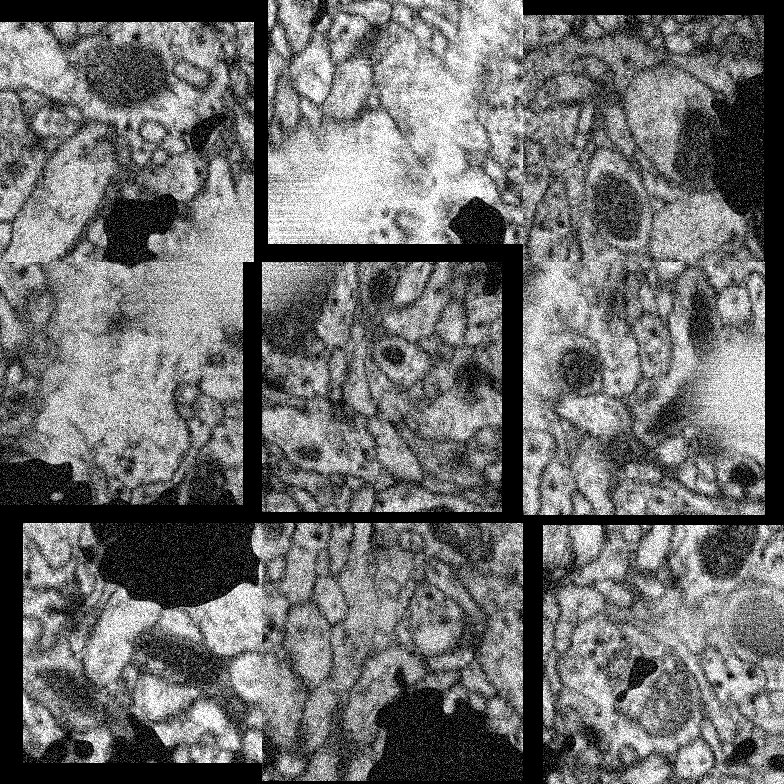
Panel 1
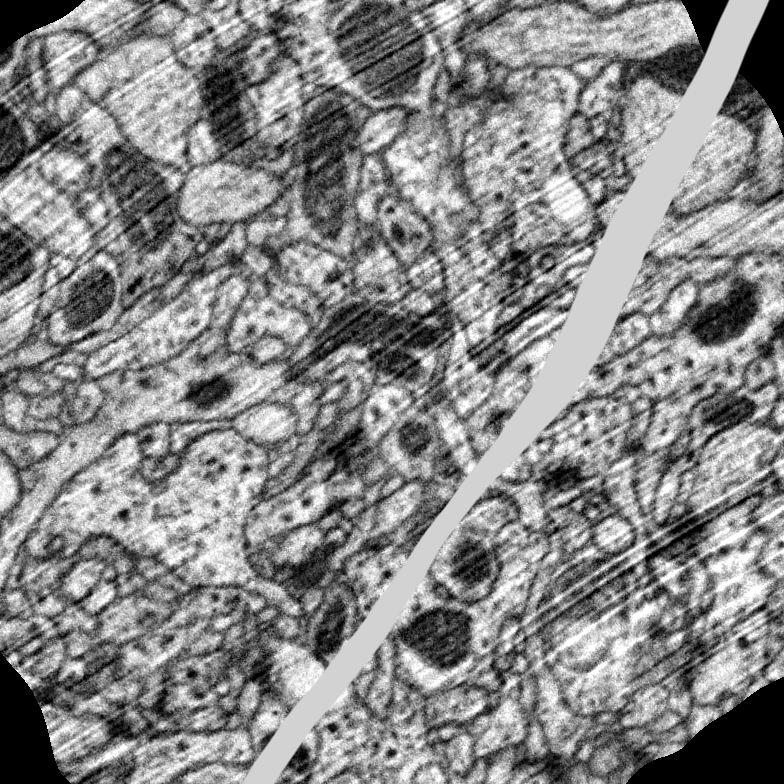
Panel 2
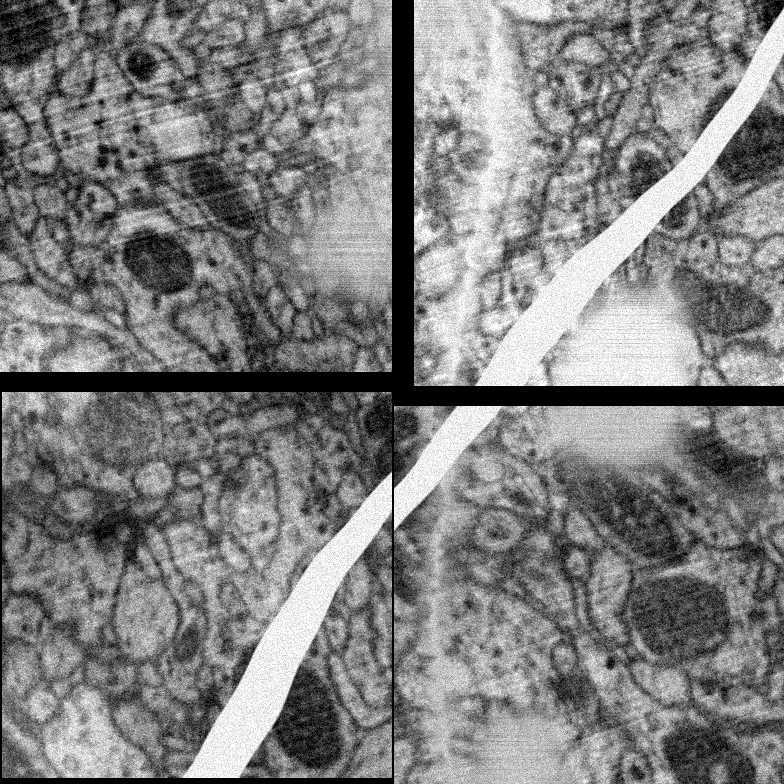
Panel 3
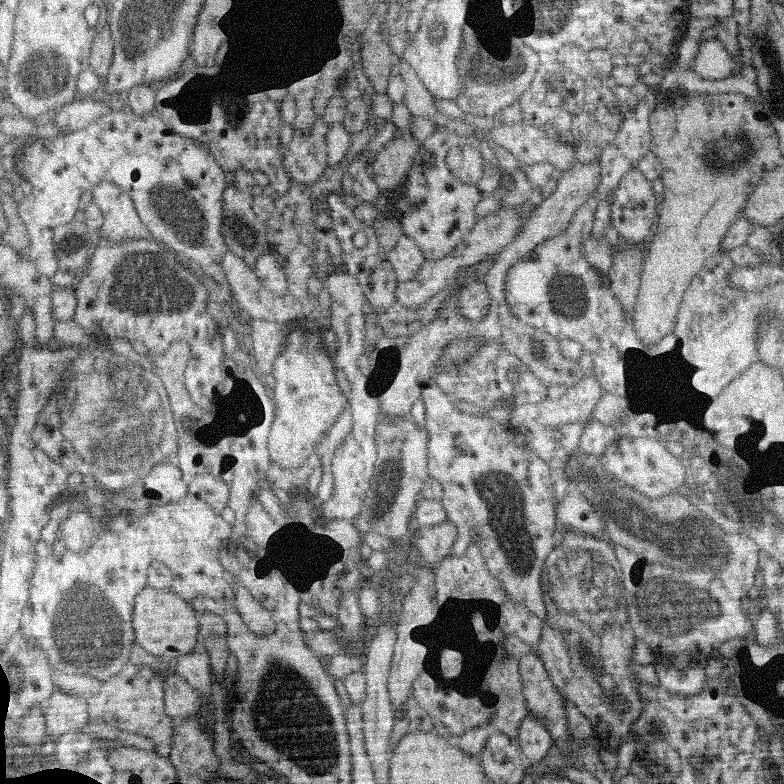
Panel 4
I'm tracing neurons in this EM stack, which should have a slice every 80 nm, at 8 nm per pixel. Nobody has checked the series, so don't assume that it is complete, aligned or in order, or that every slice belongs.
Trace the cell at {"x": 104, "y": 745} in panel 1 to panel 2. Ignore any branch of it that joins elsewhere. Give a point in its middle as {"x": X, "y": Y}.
{"x": 382, "y": 126}

